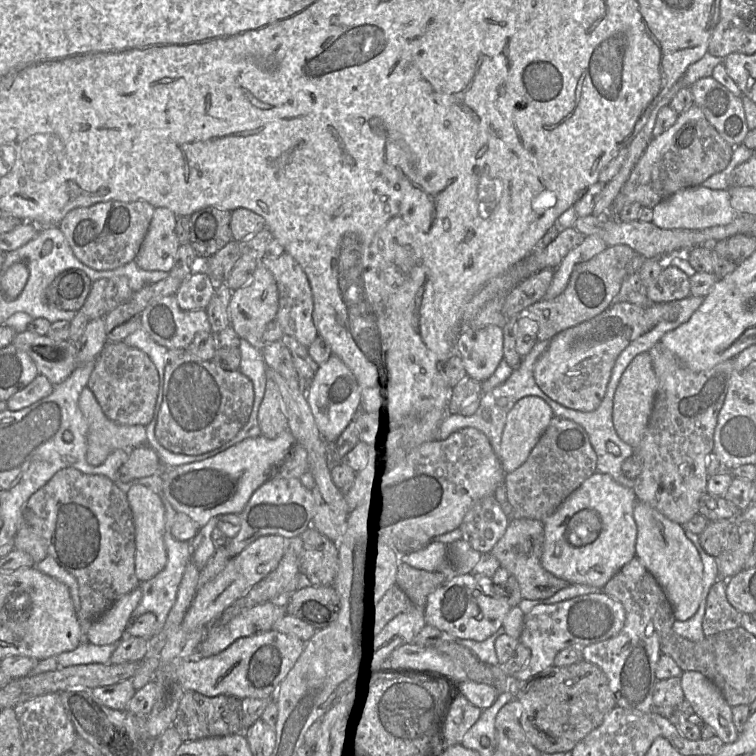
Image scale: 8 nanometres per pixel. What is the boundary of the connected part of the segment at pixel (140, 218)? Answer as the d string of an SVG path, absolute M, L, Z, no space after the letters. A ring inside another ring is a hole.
M110 200L69 211L58 224L74 255L98 271L114 270L133 261L148 231L155 207L139 200Z

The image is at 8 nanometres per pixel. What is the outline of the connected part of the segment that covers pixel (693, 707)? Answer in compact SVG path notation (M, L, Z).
M697 671L683 672L681 685L688 709L711 726L724 744L735 742L739 732L733 723L732 707L719 688Z

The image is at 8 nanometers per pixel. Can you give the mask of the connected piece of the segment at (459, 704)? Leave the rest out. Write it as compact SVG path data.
M462 694L453 702L444 726L442 749L461 744L464 735L480 718L482 710Z

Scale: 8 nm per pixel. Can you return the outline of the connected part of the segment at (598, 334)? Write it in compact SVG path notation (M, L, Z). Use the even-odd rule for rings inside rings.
M629 301L617 302L594 318L556 334L535 363L533 374L536 384L548 397L564 407L582 412L596 410L606 394L612 369L620 353L632 341L652 329L645 316L645 308Z

